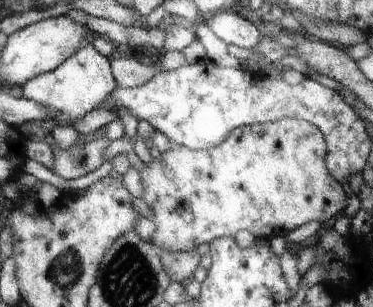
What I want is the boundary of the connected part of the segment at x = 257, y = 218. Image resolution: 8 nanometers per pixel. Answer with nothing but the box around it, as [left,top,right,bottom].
[139,118,347,253]

